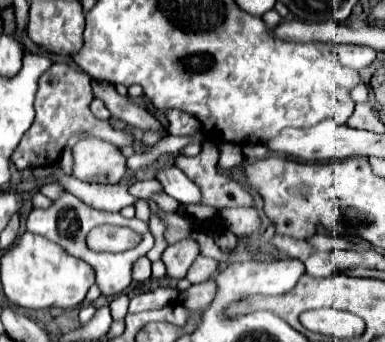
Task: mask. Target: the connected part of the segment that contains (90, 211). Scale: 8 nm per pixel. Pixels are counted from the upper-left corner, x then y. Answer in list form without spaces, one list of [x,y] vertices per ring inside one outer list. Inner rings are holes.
[[[63,192],[57,200],[53,200],[53,204],[51,204],[49,208],[35,208],[35,210],[29,214],[29,218],[27,218],[27,230],[33,232],[33,234],[39,234],[39,236],[53,236],[53,240],[55,240],[61,248],[65,248],[71,256],[89,262],[91,268],[97,268],[97,270],[99,270],[99,272],[97,272],[99,278],[103,278],[105,282],[117,278],[115,272],[109,272],[109,268],[129,268],[129,272],[131,272],[133,262],[135,262],[137,258],[141,258],[143,254],[147,254],[147,252],[153,248],[153,236],[149,234],[149,226],[147,226],[145,222],[141,222],[141,220],[137,220],[137,218],[127,220],[127,218],[123,218],[119,212],[113,214],[113,212],[105,212],[105,210],[95,210],[93,206],[81,202],[77,196],[73,196],[73,194],[69,194],[69,192]],[[99,224],[127,226],[127,228],[139,232],[139,234],[143,236],[143,240],[141,240],[141,244],[139,244],[137,248],[125,250],[123,254],[95,254],[95,252],[91,252],[91,250],[85,246],[85,236],[87,236],[87,232],[89,232],[91,228],[95,228],[95,226],[99,226]]]

